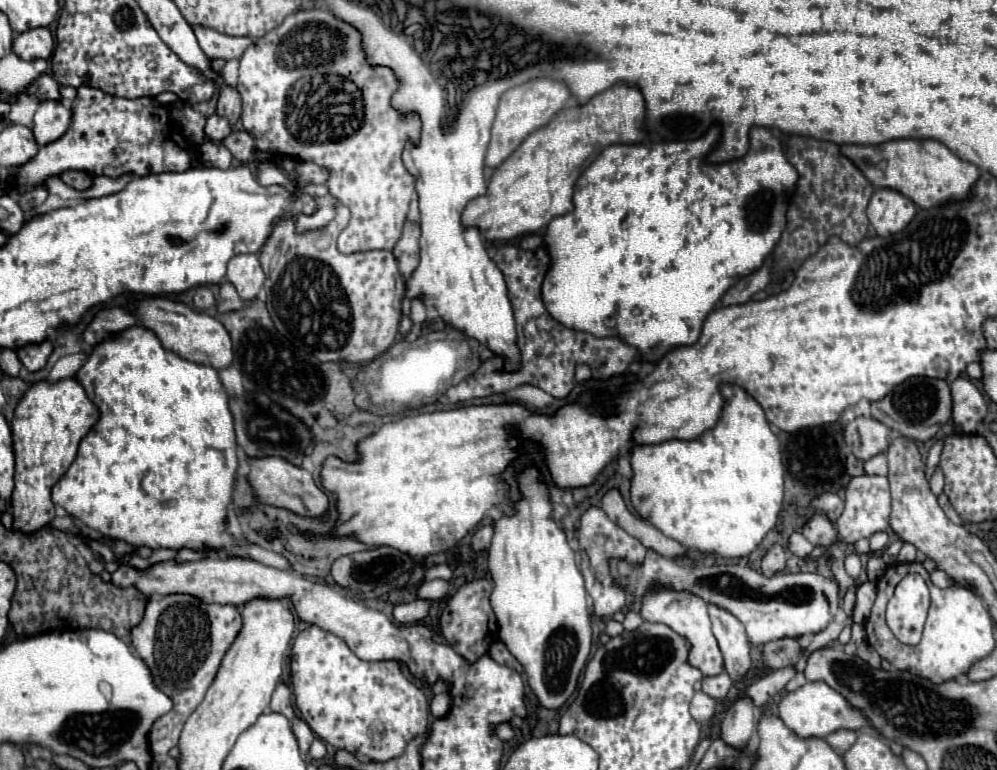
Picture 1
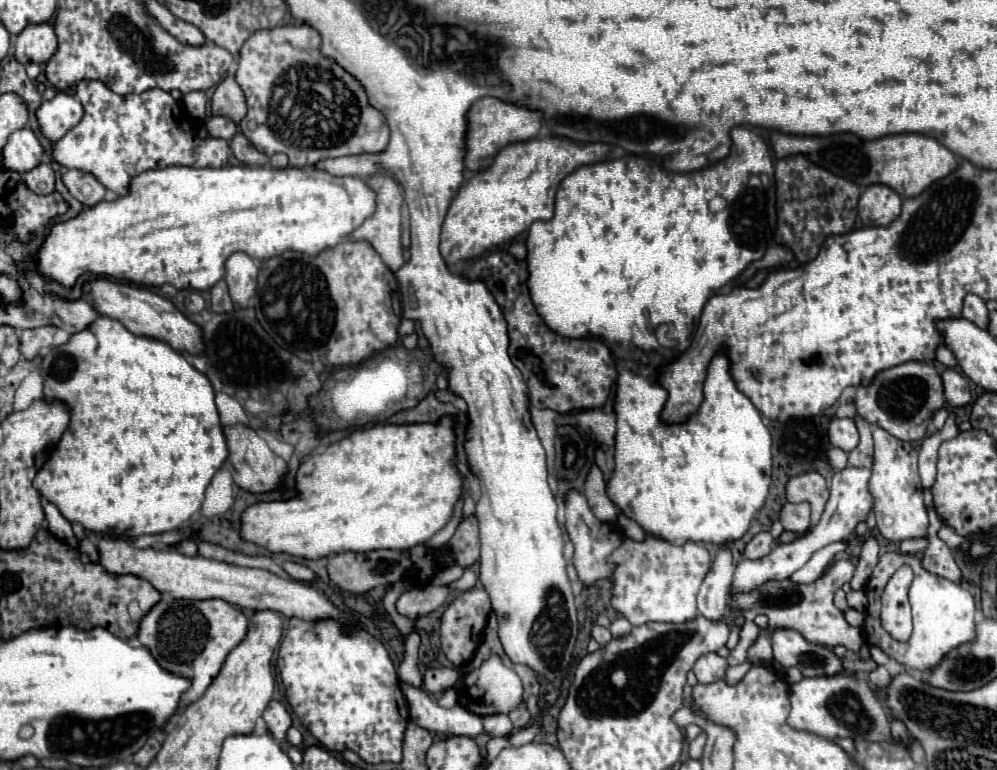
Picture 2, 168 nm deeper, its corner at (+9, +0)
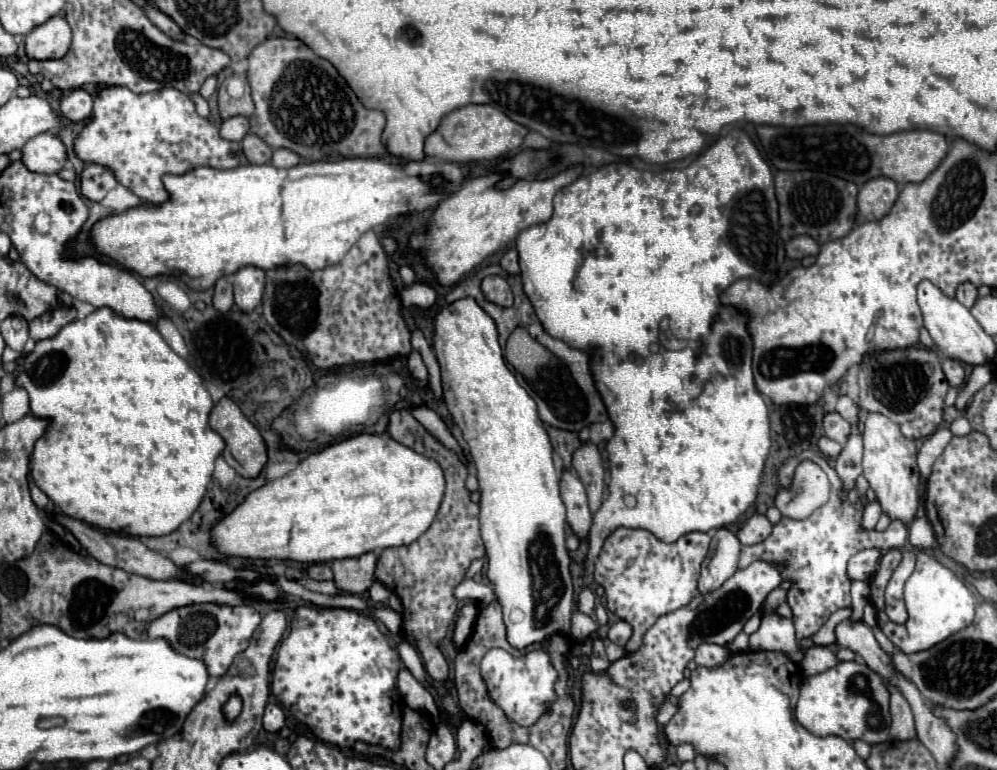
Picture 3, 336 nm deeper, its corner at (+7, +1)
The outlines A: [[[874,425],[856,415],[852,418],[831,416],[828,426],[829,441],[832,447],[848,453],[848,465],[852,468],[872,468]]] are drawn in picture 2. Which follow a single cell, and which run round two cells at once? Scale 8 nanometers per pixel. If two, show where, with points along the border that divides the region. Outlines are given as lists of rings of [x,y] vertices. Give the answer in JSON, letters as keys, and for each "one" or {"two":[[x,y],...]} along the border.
{"A":{"two":[[854,419],[859,439],[856,446],[848,453]]}}

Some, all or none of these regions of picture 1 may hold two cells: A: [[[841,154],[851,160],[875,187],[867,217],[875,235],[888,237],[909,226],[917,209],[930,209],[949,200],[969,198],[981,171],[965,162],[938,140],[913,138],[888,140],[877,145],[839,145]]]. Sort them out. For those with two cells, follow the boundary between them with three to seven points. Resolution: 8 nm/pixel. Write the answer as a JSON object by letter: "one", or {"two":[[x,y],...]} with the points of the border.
{"A":{"two":[[875,189],[880,187],[897,189],[918,207]]}}

